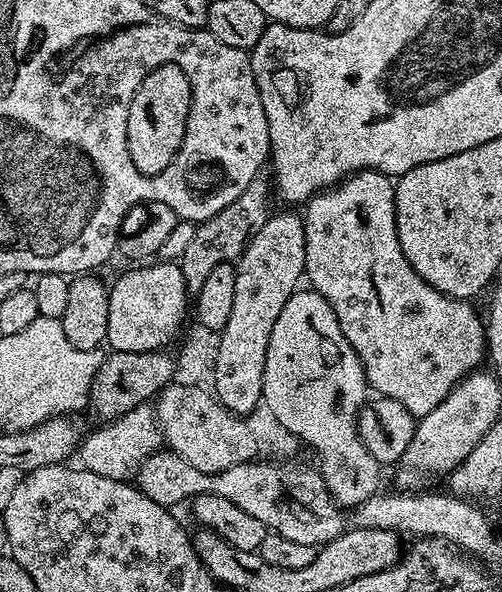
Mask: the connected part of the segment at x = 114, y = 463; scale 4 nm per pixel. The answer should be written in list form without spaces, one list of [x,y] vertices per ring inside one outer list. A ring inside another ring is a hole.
[[[143,404],[109,424],[99,425],[95,434],[87,433],[80,443],[81,465],[109,478],[129,479],[149,454],[157,454],[163,445],[158,420],[149,405]],[[130,474],[130,475],[129,475]]]

